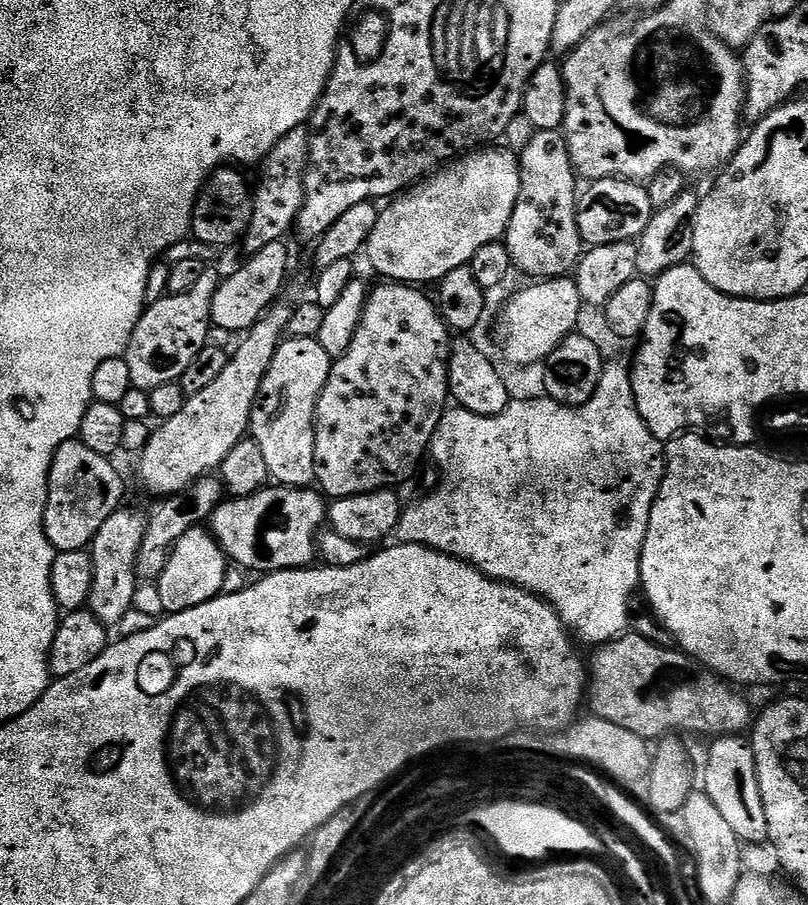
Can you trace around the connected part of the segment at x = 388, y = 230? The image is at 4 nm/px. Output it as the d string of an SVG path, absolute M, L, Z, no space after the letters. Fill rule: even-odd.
M484 146L445 163L423 182L395 197L389 208L380 208L380 217L374 222L374 230L370 230L366 245L366 257L380 278L409 286L435 285L446 278L450 270L471 265L474 254L478 254L482 246L495 244L503 237L508 231L510 214L514 214L518 202L520 161L515 151L507 152L496 147L500 146Z

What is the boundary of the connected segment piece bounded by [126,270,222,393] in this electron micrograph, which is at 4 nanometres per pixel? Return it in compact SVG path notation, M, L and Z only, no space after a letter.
M206 270L202 278L198 278L198 283L191 290L186 290L186 294L167 294L156 305L145 307L138 326L134 326L134 334L126 353L132 387L149 393L158 386L175 384L186 366L190 366L190 362L198 358L198 354L210 340L210 306L221 279L221 273Z

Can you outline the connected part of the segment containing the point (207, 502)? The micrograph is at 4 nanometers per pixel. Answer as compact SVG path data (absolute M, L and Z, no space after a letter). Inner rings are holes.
M209 474L193 482L185 492L159 501L152 516L147 517L146 534L142 538L142 550L138 550L136 563L137 581L156 582L166 568L169 549L173 548L180 538L192 528L201 527L211 521L212 511L222 502L222 485L215 475Z

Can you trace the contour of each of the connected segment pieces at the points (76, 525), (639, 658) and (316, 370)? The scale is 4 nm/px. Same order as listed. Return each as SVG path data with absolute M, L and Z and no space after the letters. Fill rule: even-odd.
M79 438L68 440L54 454L48 475L48 501L44 515L46 538L57 552L83 552L102 530L102 522L122 507L124 480L113 461L94 454Z
M632 635L619 636L593 651L596 653L592 664L590 660L590 687L586 692L593 717L622 726L647 742L684 732L719 738L749 731L754 708L752 712L731 683L715 674L705 675L691 656L675 647L659 648L644 636Z
M317 337L283 339L270 362L270 370L266 370L266 378L262 378L262 386L256 395L252 407L250 421L250 438L258 442L266 462L269 477L277 485L286 488L312 488L316 484L316 467L314 466L314 446L316 445L316 407L318 398L330 378L333 366L330 355L326 354Z

